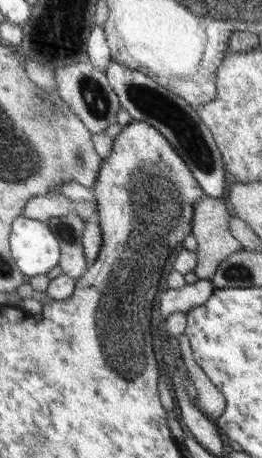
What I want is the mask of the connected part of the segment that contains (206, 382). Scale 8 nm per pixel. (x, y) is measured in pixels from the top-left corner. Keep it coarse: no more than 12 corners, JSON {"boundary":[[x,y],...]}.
{"boundary":[[177,337],[196,407],[210,421],[222,415],[223,395],[196,365],[189,339]]}

